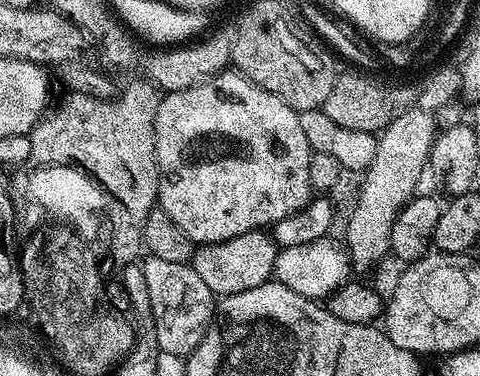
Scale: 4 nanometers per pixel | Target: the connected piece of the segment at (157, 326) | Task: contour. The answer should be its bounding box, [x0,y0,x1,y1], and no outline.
[143,255,214,357]

